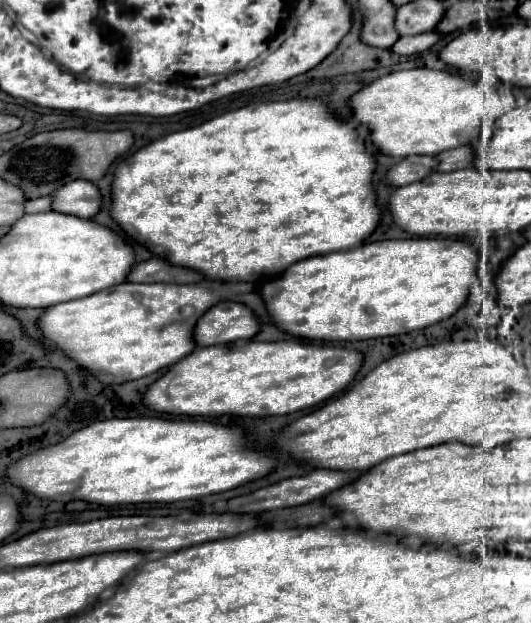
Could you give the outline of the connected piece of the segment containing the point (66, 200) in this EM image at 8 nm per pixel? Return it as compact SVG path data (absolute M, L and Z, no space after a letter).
M79 179L73 183L65 183L65 187L59 187L55 191L53 211L89 219L97 215L101 207L103 207L103 195L95 183L85 183L83 179Z

